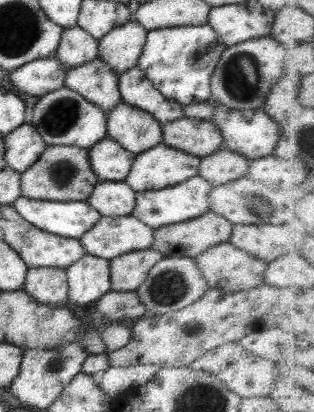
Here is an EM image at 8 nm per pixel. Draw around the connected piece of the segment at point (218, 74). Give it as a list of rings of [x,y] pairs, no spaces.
[[[270,36],[244,40],[226,47],[210,76],[211,100],[237,111],[258,109],[264,103],[273,84],[285,72],[282,69],[282,58],[287,50],[288,48]]]

